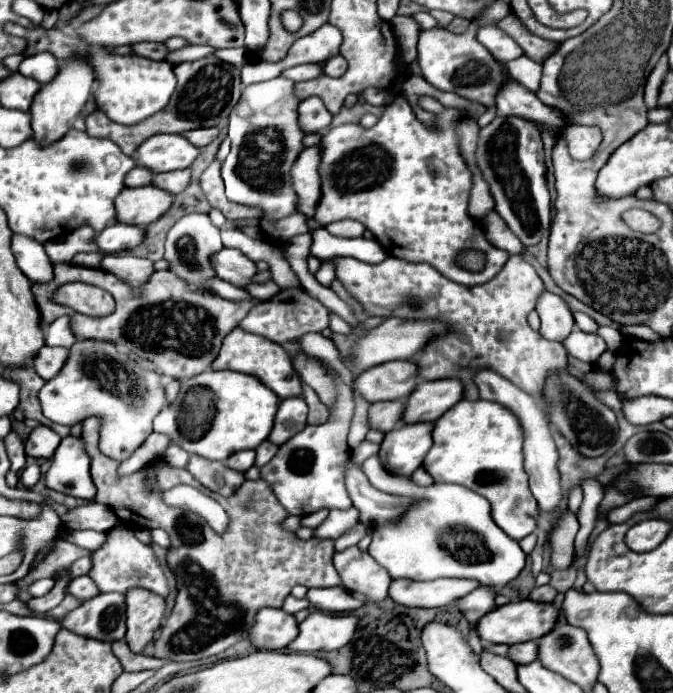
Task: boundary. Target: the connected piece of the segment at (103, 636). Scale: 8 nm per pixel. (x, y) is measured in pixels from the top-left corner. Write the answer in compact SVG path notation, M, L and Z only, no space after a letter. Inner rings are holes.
M100 593L98 597L82 603L82 621L64 623L64 629L106 643L120 641L126 635L124 609L122 593Z

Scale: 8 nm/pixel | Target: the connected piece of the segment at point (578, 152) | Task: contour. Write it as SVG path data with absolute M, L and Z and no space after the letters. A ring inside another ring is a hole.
M570 125L562 129L562 137L568 145L570 155L576 161L592 157L602 141L602 131L590 125Z

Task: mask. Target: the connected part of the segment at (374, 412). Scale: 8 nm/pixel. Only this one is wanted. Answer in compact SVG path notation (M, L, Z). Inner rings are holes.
M402 401L372 403L368 409L368 427L376 431L392 431L402 423Z

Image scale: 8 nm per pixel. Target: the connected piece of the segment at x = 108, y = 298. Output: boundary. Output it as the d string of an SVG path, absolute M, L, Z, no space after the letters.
M66 283L66 285L62 285L56 291L54 301L60 303L60 305L72 307L78 313L92 315L92 317L108 315L114 309L114 299L108 291L98 289L94 285L86 285L86 283Z

